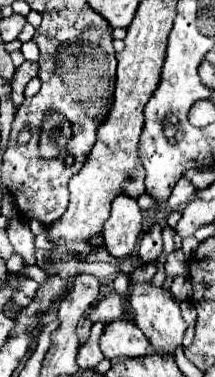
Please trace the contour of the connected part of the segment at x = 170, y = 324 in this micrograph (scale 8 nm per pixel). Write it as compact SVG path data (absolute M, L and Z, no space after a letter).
M152 281L134 283L132 285L130 303L132 303L134 313L136 313L136 325L144 331L144 335L148 337L148 341L152 343L152 347L156 351L174 353L174 349L178 345L182 345L182 337L184 337L184 331L186 331L186 323L184 323L184 319L180 315L180 307L178 307L174 295L168 289L156 287L156 285L152 285Z

